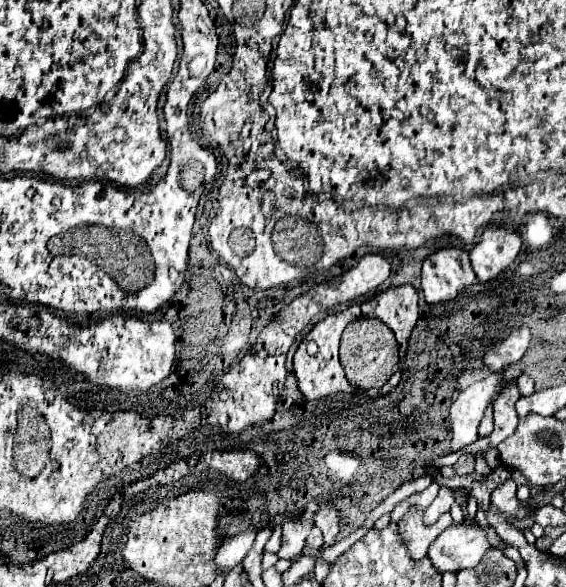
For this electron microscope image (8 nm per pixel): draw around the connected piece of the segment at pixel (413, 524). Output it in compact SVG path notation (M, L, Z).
M415 506L410 508L404 514L404 518L398 522L400 538L404 540L404 544L408 548L408 554L413 560L426 557L428 546L432 544L432 540L452 524L452 518L450 518L448 512L442 514L440 520L436 524L432 524L432 526L424 526L422 517L423 509Z

